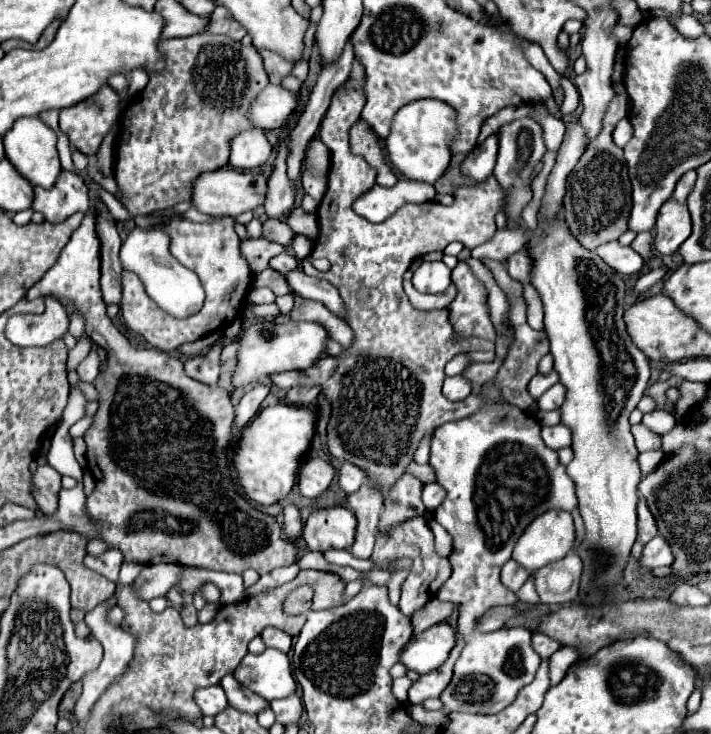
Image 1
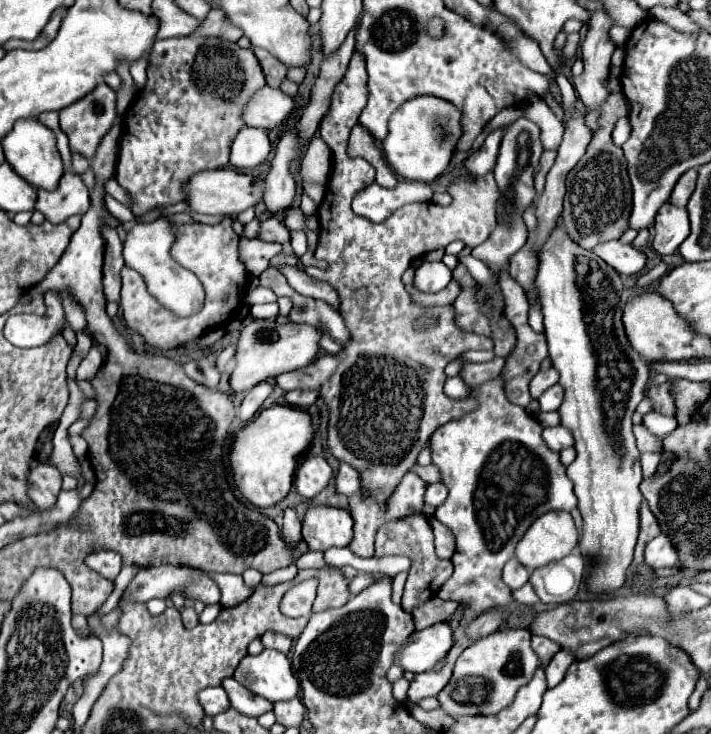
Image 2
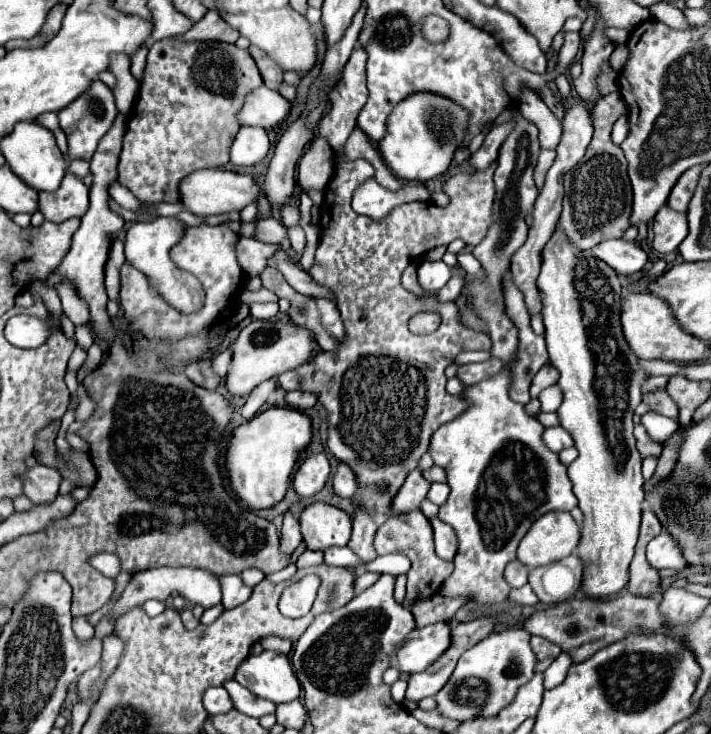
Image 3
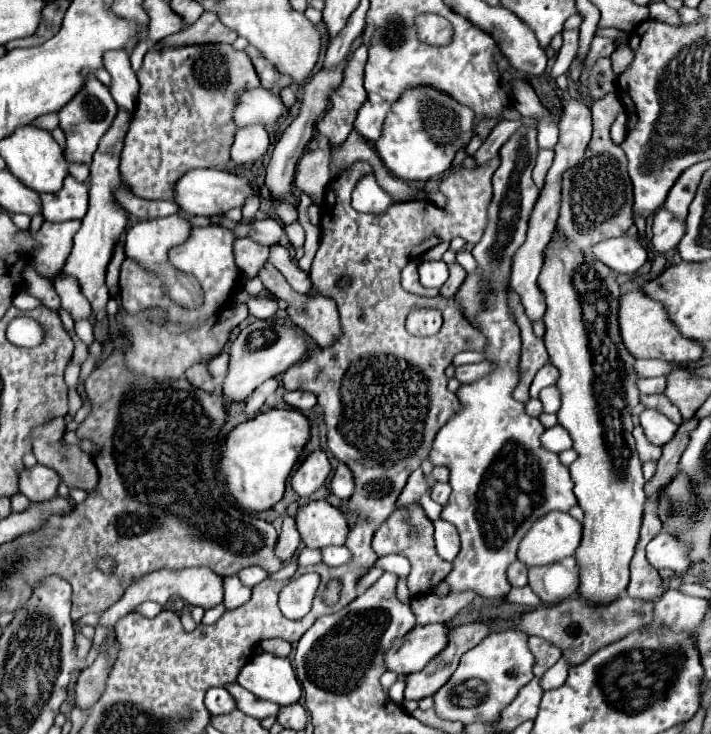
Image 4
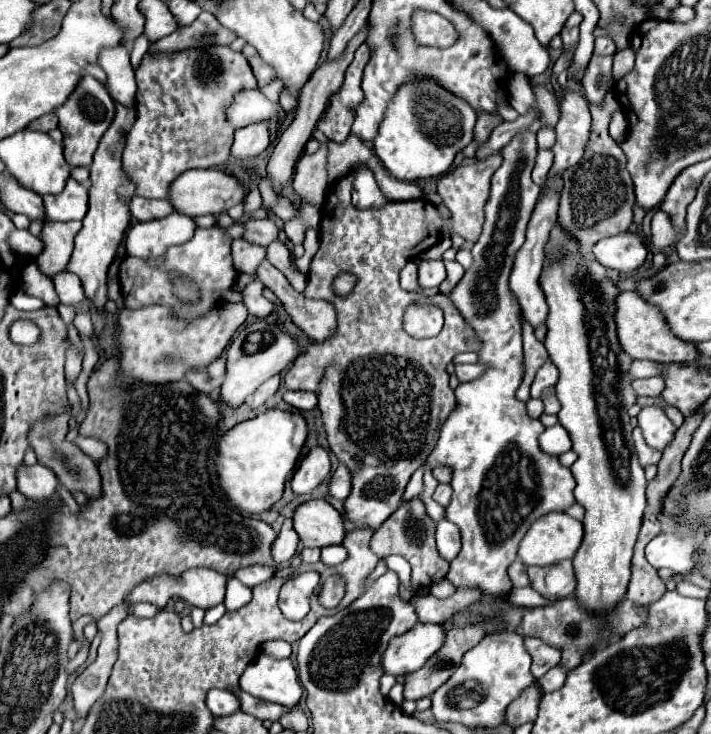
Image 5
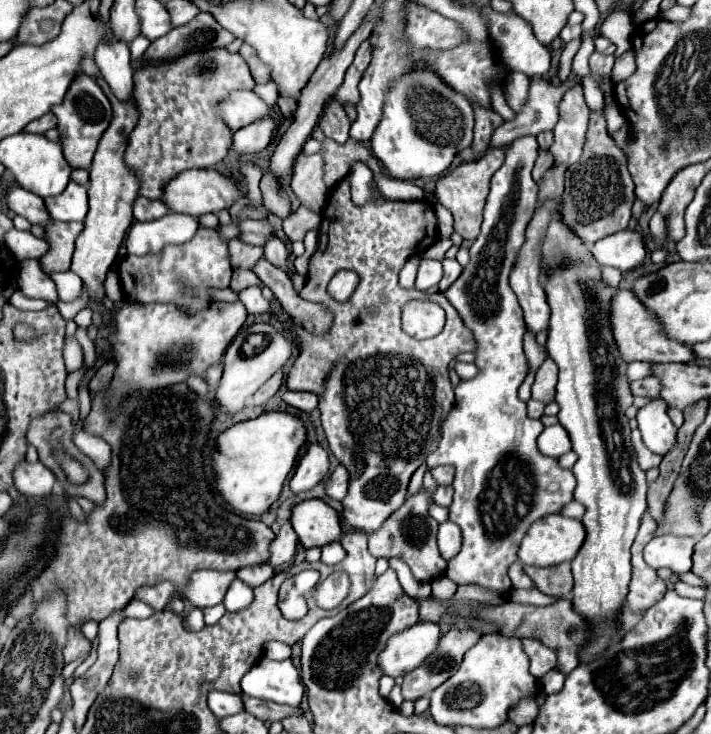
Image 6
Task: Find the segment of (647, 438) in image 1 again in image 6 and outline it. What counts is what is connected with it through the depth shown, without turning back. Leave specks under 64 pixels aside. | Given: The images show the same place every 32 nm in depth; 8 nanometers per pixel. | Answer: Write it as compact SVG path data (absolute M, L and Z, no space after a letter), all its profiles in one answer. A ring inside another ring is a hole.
M636 430L632 432L632 446L634 446L636 454L638 454L638 464L640 464L640 468L642 468L644 472L650 470L650 468L658 468L658 466L660 466L662 456L650 452L650 450L644 446L642 438L640 438L640 432L636 432Z

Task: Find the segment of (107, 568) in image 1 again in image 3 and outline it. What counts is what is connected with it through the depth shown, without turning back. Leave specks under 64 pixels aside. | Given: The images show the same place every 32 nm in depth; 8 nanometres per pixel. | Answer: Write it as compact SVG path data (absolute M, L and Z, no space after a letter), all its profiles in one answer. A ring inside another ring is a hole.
M98 554L90 560L90 564L102 572L104 576L116 576L118 574L118 558L112 554Z

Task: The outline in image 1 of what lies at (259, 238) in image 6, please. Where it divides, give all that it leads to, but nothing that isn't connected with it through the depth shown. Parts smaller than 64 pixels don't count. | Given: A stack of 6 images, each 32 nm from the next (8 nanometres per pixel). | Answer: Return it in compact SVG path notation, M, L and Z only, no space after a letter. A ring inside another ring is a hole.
M266 220L262 224L262 238L272 240L272 242L278 242L282 246L288 246L288 244L292 244L294 232L282 220Z

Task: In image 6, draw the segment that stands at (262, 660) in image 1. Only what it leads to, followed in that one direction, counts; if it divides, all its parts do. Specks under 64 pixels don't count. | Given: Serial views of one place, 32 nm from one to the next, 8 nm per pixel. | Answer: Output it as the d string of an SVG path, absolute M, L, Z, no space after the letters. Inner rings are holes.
M262 658L242 678L242 692L278 704L300 706L304 698L304 684L292 660L276 662L276 660Z

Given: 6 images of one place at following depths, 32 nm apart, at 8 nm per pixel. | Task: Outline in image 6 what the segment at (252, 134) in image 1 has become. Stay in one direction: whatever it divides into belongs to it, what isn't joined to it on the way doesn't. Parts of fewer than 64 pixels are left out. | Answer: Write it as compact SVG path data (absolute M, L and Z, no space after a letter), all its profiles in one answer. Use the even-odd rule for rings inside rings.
M264 116L260 120L254 120L252 124L248 124L248 126L234 132L232 148L240 156L260 152L270 144L274 128L276 128L276 120L272 116Z

